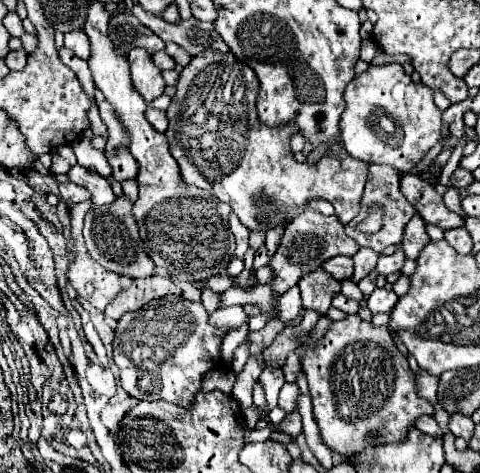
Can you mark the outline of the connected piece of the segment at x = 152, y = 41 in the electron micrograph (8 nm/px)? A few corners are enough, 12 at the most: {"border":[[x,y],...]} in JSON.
{"border":[[132,12],[112,16],[108,34],[120,52],[142,46],[153,54],[166,42]]}

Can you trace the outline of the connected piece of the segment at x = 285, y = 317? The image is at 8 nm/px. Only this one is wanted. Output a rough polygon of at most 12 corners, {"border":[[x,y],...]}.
{"border":[[298,286],[278,296],[278,320],[290,322],[304,308]]}

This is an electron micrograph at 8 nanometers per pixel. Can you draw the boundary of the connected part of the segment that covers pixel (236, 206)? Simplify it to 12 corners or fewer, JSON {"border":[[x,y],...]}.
{"border":[[232,54],[182,70],[166,138],[186,184],[246,228],[322,196],[348,224],[368,164],[344,148],[296,162],[294,124],[258,120]]}

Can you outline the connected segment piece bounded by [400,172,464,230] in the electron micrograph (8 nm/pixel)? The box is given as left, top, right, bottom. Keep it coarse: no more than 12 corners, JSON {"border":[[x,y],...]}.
{"border":[[404,174],[400,190],[428,224],[464,226],[434,184]]}

